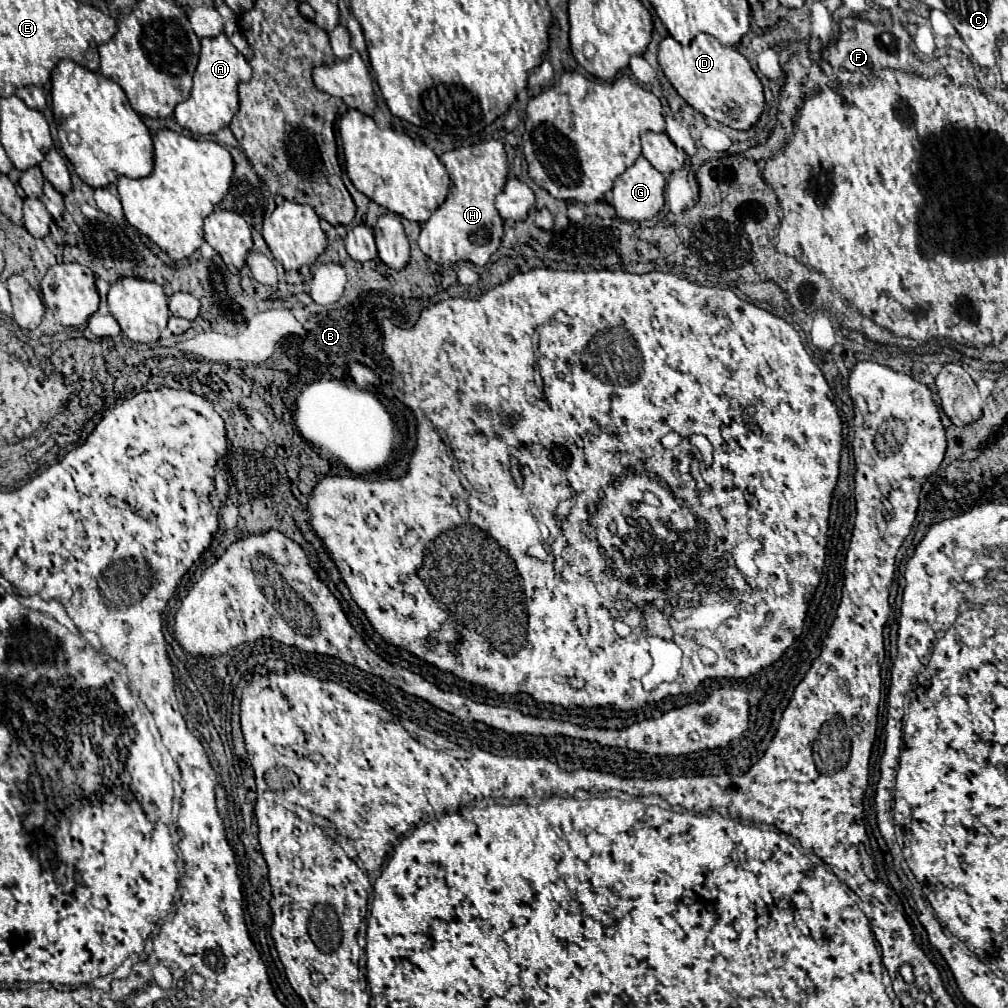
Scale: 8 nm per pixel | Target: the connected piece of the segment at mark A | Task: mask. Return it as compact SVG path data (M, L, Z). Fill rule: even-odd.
M219 34L215 38L203 38L201 40L201 58L197 64L197 70L193 74L193 90L191 96L177 104L175 108L175 120L181 128L189 130L191 134L207 136L215 134L219 128L229 126L231 118L239 110L239 96L237 86L241 82L247 82L251 78L251 66L243 58L243 54L229 42L225 34Z

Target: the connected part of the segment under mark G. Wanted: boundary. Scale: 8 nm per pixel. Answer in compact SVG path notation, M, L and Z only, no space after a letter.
M639 156L637 162L615 180L611 206L623 220L649 220L663 208L665 184L665 176Z

